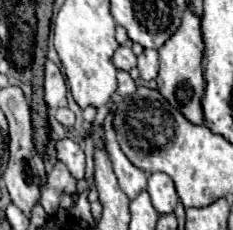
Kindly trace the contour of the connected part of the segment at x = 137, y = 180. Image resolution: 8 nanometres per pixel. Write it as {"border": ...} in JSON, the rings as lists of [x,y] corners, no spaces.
{"border":[[[108,114],[108,118],[104,120],[104,128],[106,128],[106,150],[110,154],[110,160],[112,160],[112,168],[114,168],[114,174],[118,176],[118,182],[120,182],[120,188],[126,192],[126,196],[130,200],[134,200],[142,190],[146,190],[146,174],[142,170],[138,170],[120,150],[118,142],[116,142],[116,134],[114,134],[114,128],[112,128],[112,114]]]}

